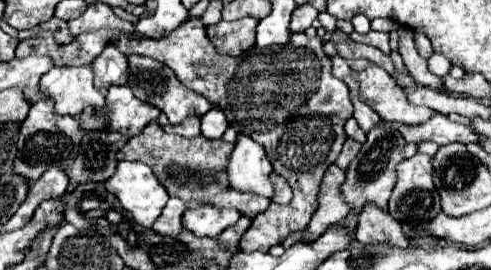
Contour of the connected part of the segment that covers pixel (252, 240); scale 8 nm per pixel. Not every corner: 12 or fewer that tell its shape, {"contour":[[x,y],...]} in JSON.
{"contour":[[200,18],[116,36],[262,144],[292,186],[240,242],[308,226],[352,116],[322,38],[220,56]]}

